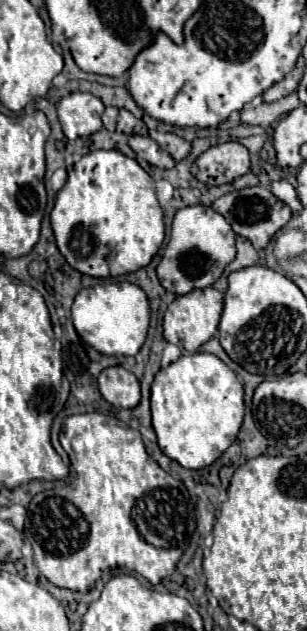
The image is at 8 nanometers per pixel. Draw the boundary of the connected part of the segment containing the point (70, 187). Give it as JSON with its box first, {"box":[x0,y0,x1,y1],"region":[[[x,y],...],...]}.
{"box":[50,150,164,278],"region":[[[94,150],[74,164],[64,188],[56,196],[50,222],[58,250],[66,262],[74,270],[94,278],[124,276],[148,266],[164,242],[164,220],[154,194],[154,180],[134,158],[128,158],[118,150]]]}

